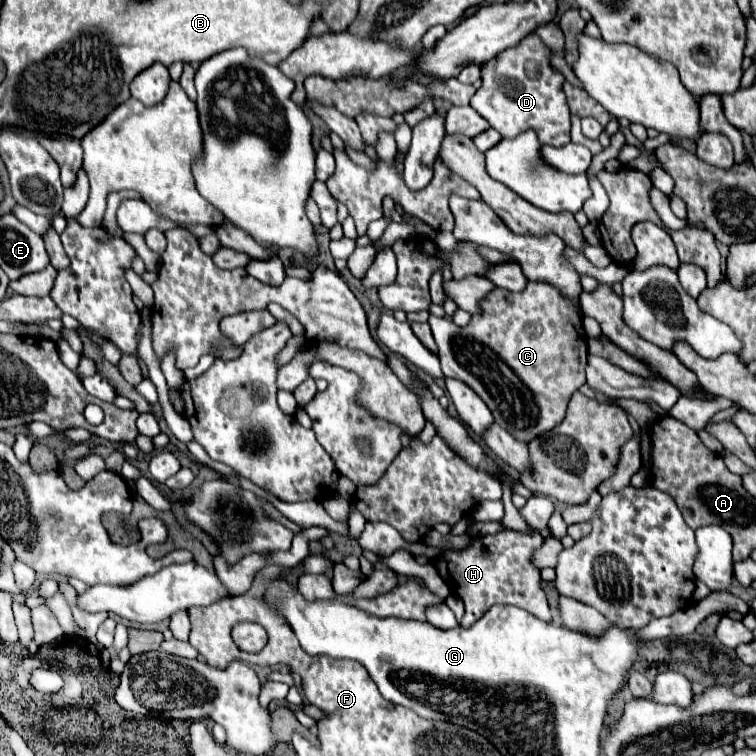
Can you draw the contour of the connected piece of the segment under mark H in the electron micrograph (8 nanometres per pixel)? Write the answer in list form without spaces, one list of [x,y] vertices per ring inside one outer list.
[[[504,530],[494,536],[474,538],[472,544],[462,552],[446,552],[438,558],[436,568],[444,576],[448,588],[462,598],[466,606],[466,614],[462,618],[462,626],[472,626],[484,612],[494,604],[512,604],[540,620],[550,622],[550,608],[546,602],[546,594],[540,588],[540,570],[530,562],[536,548],[542,544],[542,534],[538,530],[526,534],[516,530]]]

